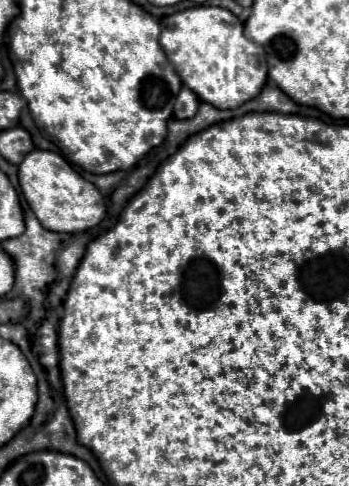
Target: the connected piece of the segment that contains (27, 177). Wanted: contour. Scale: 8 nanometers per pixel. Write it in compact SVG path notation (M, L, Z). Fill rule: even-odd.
M33 150L31 154L27 154L27 158L19 166L19 186L37 220L47 230L67 234L83 232L97 226L105 216L105 202L101 192L83 176L79 176L69 166L69 162L55 152Z

